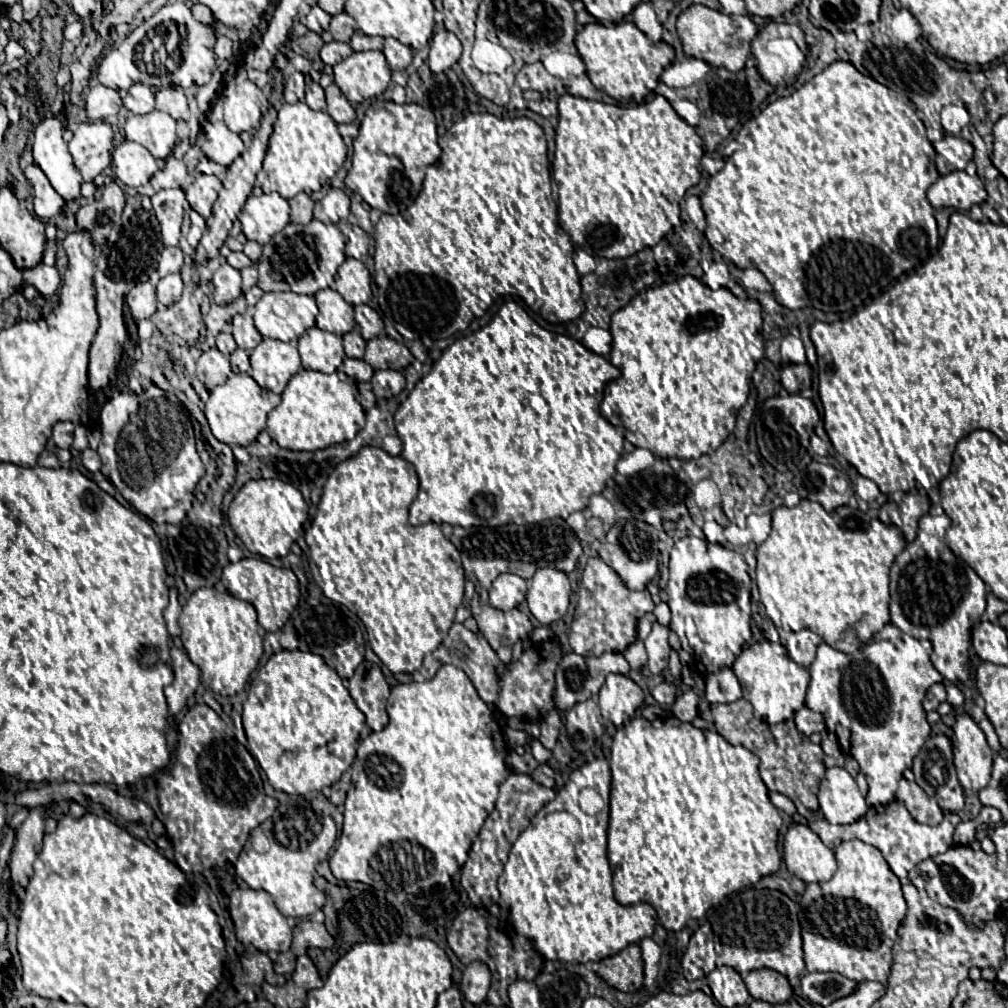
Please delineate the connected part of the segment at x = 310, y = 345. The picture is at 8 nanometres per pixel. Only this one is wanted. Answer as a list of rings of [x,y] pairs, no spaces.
[[[309,328],[301,338],[299,338],[299,354],[303,368],[307,370],[317,370],[331,374],[335,372],[343,360],[345,360],[345,350],[341,344],[341,336],[319,330],[319,328]]]

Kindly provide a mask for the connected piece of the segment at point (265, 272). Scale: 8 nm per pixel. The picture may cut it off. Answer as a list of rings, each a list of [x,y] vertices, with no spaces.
[[[311,220],[307,226],[289,222],[279,234],[275,234],[265,246],[263,256],[257,262],[259,282],[263,292],[291,290],[295,294],[313,296],[319,290],[333,288],[333,278],[337,268],[345,262],[345,238],[335,224],[323,224]]]

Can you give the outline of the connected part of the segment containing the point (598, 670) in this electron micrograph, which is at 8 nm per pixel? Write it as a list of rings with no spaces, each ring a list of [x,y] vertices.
[[[567,652],[563,654],[563,658],[557,664],[557,672],[555,672],[555,690],[553,690],[553,702],[559,710],[567,710],[577,702],[583,702],[591,696],[595,696],[599,692],[599,688],[603,686],[607,674],[617,672],[617,674],[629,674],[629,664],[623,658],[623,654],[619,652],[605,652],[601,656],[579,656],[575,652]]]

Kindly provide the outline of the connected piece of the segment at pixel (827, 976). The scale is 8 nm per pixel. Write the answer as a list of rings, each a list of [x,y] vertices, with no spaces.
[[[807,972],[801,978],[803,996],[807,996],[813,1004],[829,1006],[837,998],[849,996],[857,988],[857,982],[837,974],[837,972]]]

